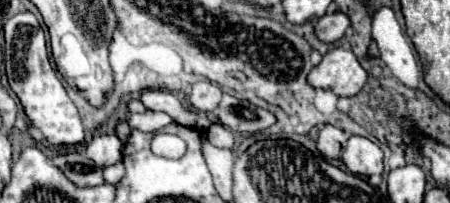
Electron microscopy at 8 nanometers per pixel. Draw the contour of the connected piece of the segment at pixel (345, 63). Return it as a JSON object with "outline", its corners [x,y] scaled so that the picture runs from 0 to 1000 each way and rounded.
{"outline":[[[733,241],[716,300],[689,350],[684,419],[698,438],[729,438],[751,478],[787,478],[813,409],[818,360],[796,310],[778,241]]]}

